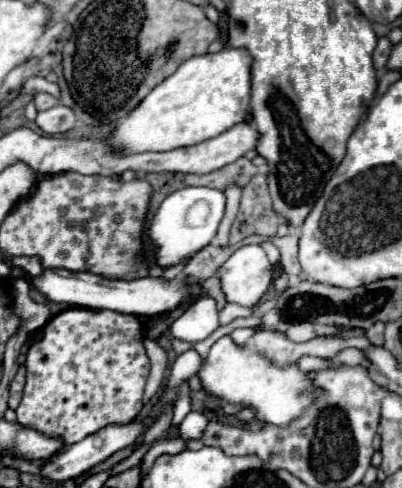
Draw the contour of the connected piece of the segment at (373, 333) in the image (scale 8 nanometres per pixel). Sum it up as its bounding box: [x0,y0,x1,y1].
[364,322,384,346]

